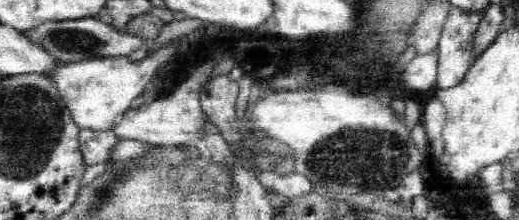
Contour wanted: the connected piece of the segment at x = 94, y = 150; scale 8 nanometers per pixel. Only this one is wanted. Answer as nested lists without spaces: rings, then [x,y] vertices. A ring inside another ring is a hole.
[[[80,129],[80,151],[85,166],[91,167],[91,165],[97,165],[97,163],[109,162],[112,152],[115,151],[117,143],[121,140],[121,137],[113,130],[99,132]]]

